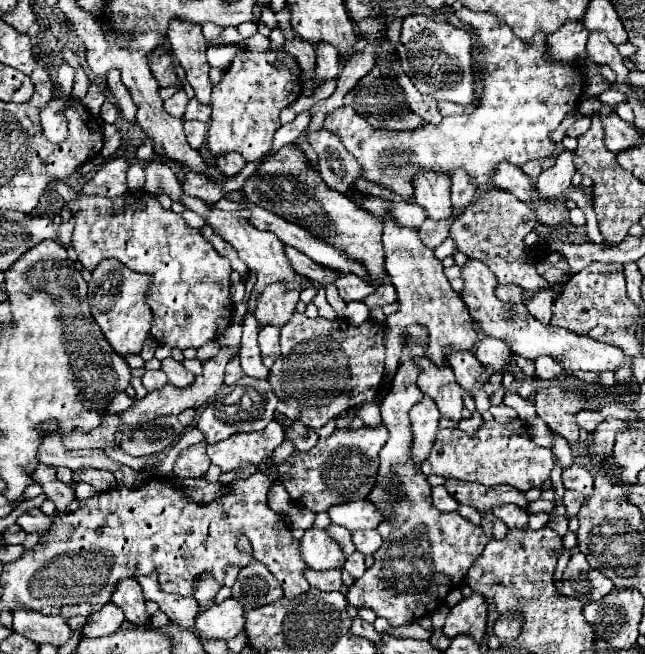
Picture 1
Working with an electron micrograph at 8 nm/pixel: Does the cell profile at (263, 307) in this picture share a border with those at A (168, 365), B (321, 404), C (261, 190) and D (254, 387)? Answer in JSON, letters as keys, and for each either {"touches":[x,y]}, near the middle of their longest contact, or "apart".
{"A":"apart","B":{"touches":[287,320]},"C":"apart","D":"apart"}

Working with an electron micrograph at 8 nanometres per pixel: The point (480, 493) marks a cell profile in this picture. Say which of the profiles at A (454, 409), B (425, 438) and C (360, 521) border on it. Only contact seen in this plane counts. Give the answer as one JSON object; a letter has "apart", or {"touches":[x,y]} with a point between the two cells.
{"A":"apart","B":"apart","C":"apart"}

